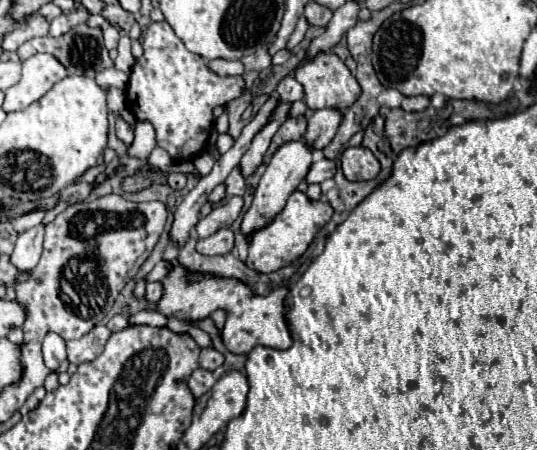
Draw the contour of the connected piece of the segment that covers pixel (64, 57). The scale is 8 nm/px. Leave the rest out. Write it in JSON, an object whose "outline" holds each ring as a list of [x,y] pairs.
{"outline":[[[88,24],[76,26],[72,30],[72,36],[70,34],[64,34],[64,36],[58,36],[58,38],[50,38],[50,36],[46,36],[46,38],[32,38],[26,44],[22,44],[16,54],[20,56],[20,60],[26,60],[26,58],[34,56],[36,52],[52,54],[68,70],[68,74],[80,74],[80,76],[88,76],[88,78],[94,78],[98,72],[114,66],[114,62],[108,56],[108,50],[104,46],[102,30],[100,28],[90,28]]]}

